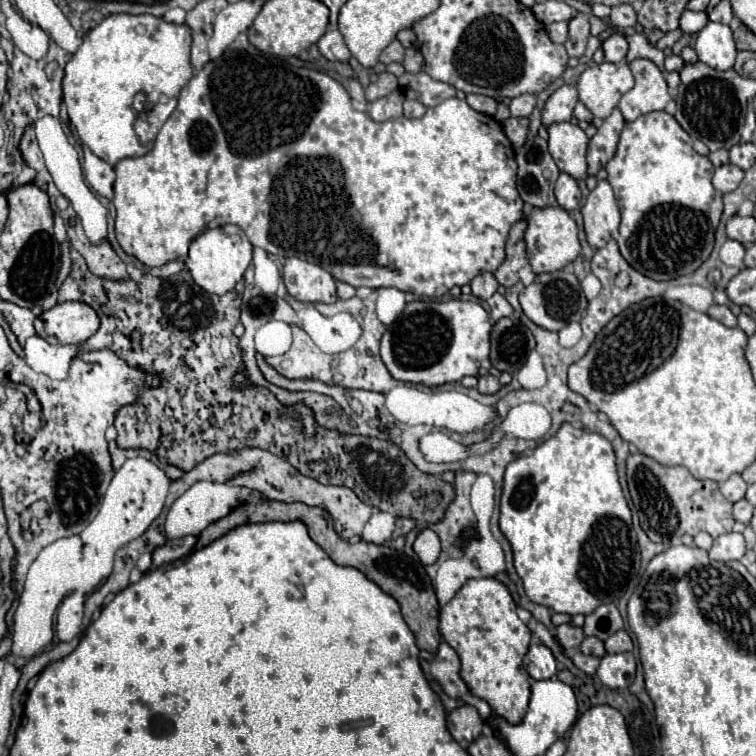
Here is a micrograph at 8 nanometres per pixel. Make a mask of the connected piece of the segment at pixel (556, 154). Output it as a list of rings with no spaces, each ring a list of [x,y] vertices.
[[[554,123],[548,127],[548,149],[558,169],[572,175],[574,179],[586,179],[586,133],[572,123]]]

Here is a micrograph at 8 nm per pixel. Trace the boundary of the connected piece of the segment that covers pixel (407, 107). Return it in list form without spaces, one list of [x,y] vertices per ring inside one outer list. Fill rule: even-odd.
[[[404,99],[404,117],[422,117],[426,113],[426,107],[420,103],[420,101],[414,101],[414,99]]]

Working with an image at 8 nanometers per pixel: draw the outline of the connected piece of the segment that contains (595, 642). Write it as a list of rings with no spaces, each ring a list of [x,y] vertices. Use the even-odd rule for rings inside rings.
[[[586,637],[580,645],[582,653],[584,655],[596,655],[596,657],[604,657],[606,655],[606,649],[604,649],[604,643],[598,639],[598,637]]]

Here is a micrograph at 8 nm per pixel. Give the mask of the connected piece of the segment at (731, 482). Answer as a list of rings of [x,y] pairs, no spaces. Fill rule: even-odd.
[[[732,475],[728,481],[724,481],[724,483],[720,485],[722,495],[724,495],[730,503],[740,501],[740,499],[744,497],[746,489],[748,489],[748,485],[746,485],[746,481],[744,481],[740,475]]]

